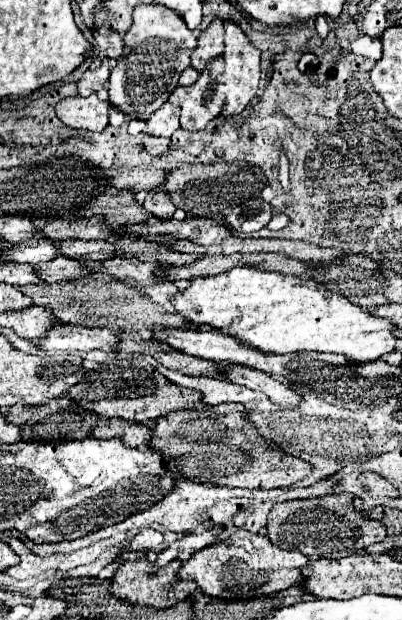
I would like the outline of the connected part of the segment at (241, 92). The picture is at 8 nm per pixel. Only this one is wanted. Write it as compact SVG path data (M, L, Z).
M225 22L225 86L227 100L221 116L241 114L259 88L259 50L235 22Z

